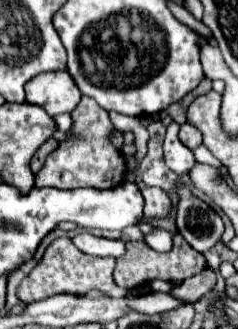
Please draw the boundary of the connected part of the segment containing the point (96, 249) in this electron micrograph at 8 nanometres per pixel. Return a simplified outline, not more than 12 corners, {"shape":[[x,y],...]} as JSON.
{"shape":[[76,234],[72,242],[84,254],[120,258],[126,244]]}

